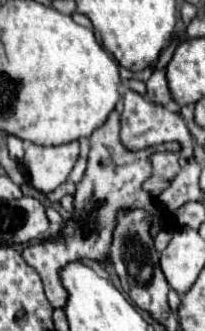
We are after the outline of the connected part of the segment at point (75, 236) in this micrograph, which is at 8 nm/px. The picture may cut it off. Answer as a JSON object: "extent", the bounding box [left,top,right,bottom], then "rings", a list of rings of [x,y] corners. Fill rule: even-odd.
{"extent":[22,109,180,307],"rings":[[[114,109],[106,123],[98,127],[90,135],[90,155],[88,155],[88,169],[84,179],[78,183],[76,195],[74,195],[74,213],[72,221],[66,223],[62,237],[56,241],[44,241],[36,245],[28,245],[22,255],[28,265],[32,265],[38,275],[42,277],[46,297],[52,307],[64,307],[66,303],[66,289],[62,287],[58,279],[58,271],[74,261],[74,259],[84,259],[90,257],[94,261],[108,261],[108,249],[110,249],[110,239],[114,231],[114,219],[118,209],[134,209],[142,207],[152,213],[152,235],[156,235],[164,223],[166,223],[166,213],[158,207],[158,201],[150,197],[144,189],[142,183],[150,177],[152,165],[150,165],[150,155],[156,151],[180,151],[180,143],[162,143],[158,147],[148,147],[146,151],[126,151],[120,143],[120,111]]]}

